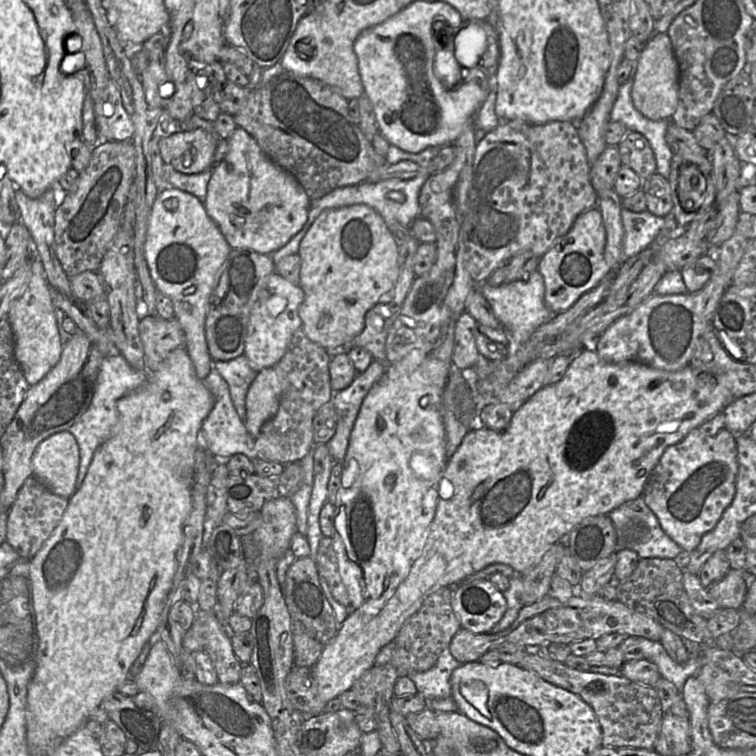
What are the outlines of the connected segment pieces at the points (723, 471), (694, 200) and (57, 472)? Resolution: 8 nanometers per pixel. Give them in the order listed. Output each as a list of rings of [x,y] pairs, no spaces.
[[[695,428],[683,440],[666,448],[650,474],[642,498],[658,518],[664,532],[687,554],[697,548],[704,534],[714,529],[731,504],[736,491],[737,472],[736,437],[725,428],[714,436],[706,436]]]
[[[688,162],[680,166],[678,185],[681,188],[680,208],[698,214],[706,190],[706,179],[697,165]]]
[[[67,430],[43,440],[32,456],[32,472],[54,494],[70,499],[80,463],[76,438]]]

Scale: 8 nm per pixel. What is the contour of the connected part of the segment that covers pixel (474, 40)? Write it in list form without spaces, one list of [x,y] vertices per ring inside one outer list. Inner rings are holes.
[[[463,24],[454,38],[454,55],[464,68],[482,64],[486,50],[486,35],[480,24]]]

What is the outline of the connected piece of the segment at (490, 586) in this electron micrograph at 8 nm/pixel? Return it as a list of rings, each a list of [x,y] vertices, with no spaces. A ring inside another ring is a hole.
[[[488,579],[453,591],[451,604],[461,628],[475,634],[488,633],[503,618],[507,608],[503,593]]]

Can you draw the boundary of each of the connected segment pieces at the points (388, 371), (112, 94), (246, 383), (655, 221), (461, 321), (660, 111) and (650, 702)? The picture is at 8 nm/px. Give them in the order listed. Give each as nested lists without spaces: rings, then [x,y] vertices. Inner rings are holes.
[[[413,349],[400,361],[388,364],[383,375],[376,383],[374,383],[362,402],[351,432],[348,451],[345,460],[342,463],[343,488],[339,488],[336,503],[334,504],[335,511],[333,519],[333,535],[331,539],[338,560],[339,573],[349,594],[351,602],[350,609],[358,609],[368,615],[378,614],[392,598],[399,585],[408,577],[414,563],[423,553],[430,534],[431,525],[436,514],[440,481],[444,475],[444,471],[448,463],[448,458],[446,455],[446,433],[441,416],[441,400],[448,382],[448,375],[452,363],[444,362],[435,356],[431,356],[431,352],[432,350]],[[424,396],[429,396],[431,399],[428,406],[423,409],[420,406],[420,399]],[[416,427],[422,427],[424,430],[424,438],[422,440],[415,440],[413,438],[412,432]],[[415,452],[420,452],[426,455],[432,462],[432,474],[429,480],[417,478],[412,471],[409,461],[412,454]]]
[[[109,79],[104,89],[91,87],[91,98],[94,101],[98,143],[132,140],[134,125],[123,105],[116,83]]]
[[[244,354],[231,360],[213,360],[213,368],[227,382],[234,407],[244,422],[247,392],[259,371],[252,369]]]
[[[623,207],[621,218],[624,227],[624,260],[648,248],[666,222],[666,217],[655,216],[649,211],[635,213]]]
[[[466,311],[456,321],[452,363],[461,371],[473,368],[478,362],[479,352],[475,342],[477,325]]]
[[[667,33],[649,38],[637,59],[631,98],[634,107],[645,117],[654,120],[670,120],[677,108],[680,69]]]
[[[536,649],[519,663],[523,669],[538,674],[545,681],[580,696],[594,710],[602,729],[602,747],[654,749],[664,715],[664,707],[653,687],[631,681],[620,675],[604,675],[575,670],[546,659]]]

